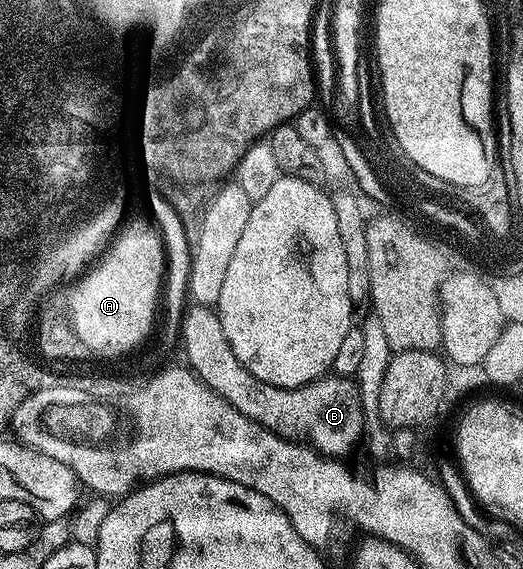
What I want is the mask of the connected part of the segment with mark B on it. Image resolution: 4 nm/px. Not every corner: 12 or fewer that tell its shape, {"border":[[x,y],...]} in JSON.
{"border":[[214,307],[184,314],[198,379],[273,434],[332,458],[364,439],[354,379],[261,382]]}

